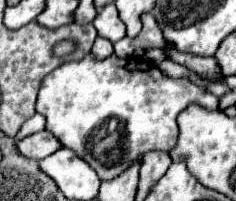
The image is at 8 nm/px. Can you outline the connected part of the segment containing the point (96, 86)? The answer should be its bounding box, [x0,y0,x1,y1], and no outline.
[16,55,218,181]

